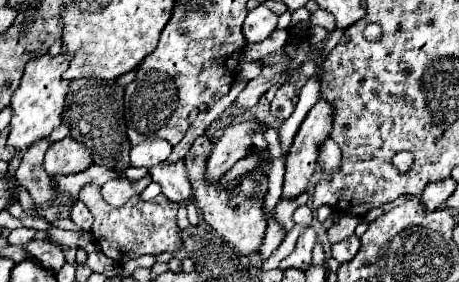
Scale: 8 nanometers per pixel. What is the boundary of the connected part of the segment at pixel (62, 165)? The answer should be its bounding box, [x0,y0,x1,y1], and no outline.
[44,137,92,175]

